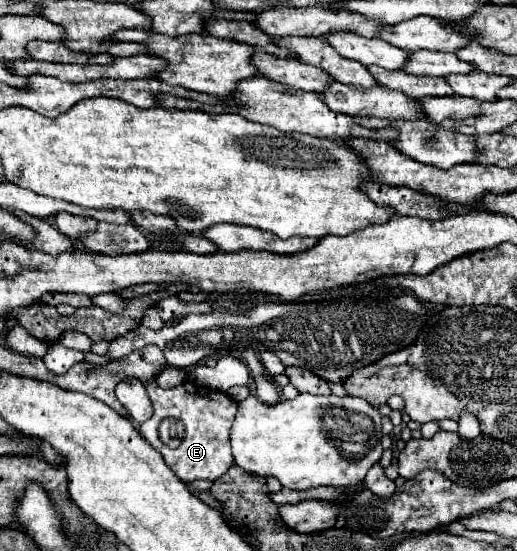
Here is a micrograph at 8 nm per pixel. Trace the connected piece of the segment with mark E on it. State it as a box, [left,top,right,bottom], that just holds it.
[140,380,236,482]

